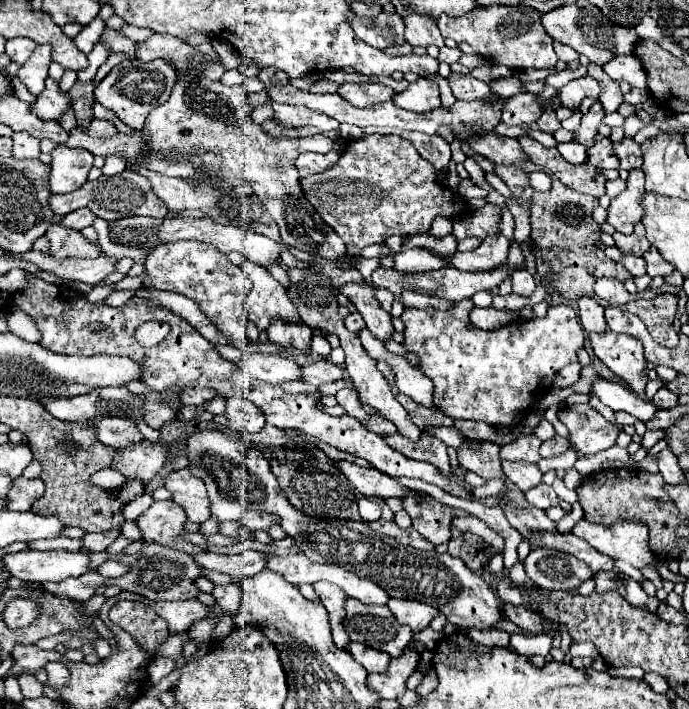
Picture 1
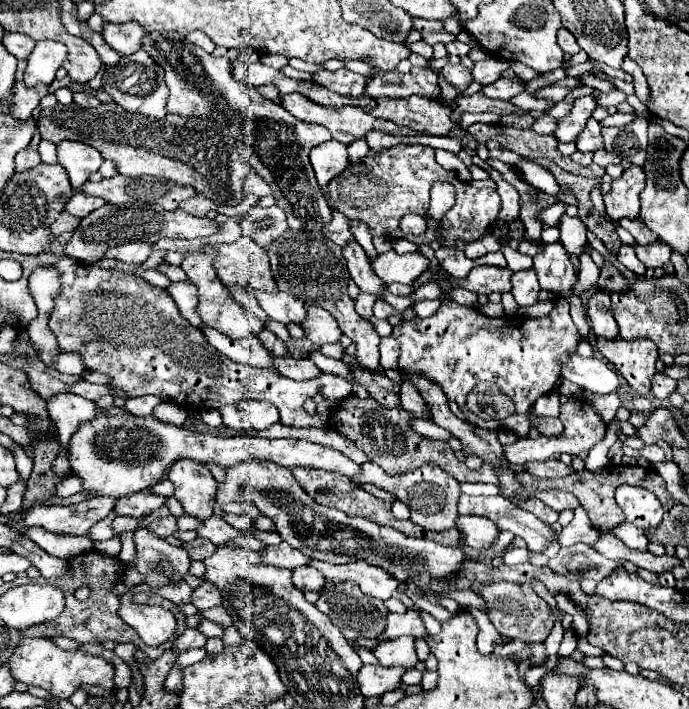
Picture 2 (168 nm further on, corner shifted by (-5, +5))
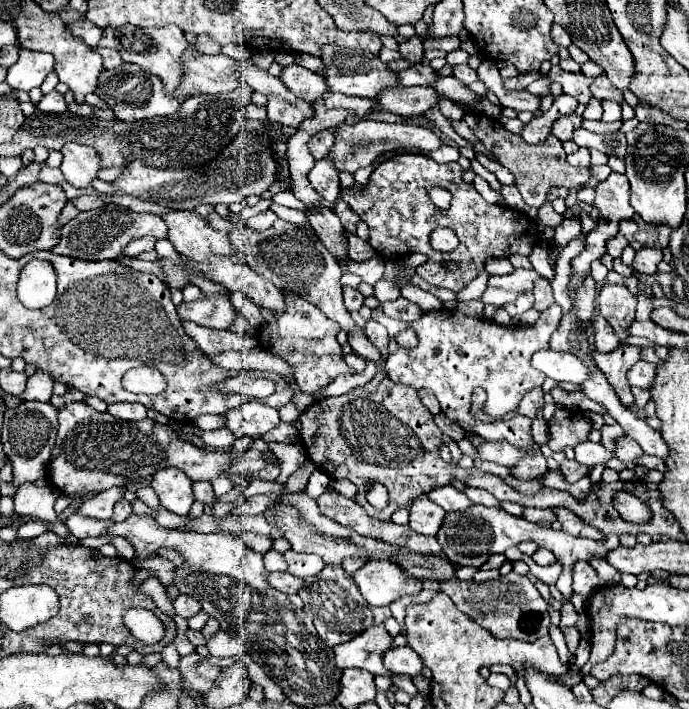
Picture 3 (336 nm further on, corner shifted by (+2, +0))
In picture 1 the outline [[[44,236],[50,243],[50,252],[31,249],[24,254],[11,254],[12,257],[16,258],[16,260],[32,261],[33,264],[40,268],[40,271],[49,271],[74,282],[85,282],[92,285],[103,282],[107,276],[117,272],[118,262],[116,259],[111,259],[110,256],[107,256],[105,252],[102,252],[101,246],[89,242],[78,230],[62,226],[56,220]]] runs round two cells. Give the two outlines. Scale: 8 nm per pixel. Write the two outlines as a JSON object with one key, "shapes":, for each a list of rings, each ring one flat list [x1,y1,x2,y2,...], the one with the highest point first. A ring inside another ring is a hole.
{"shapes":[[[54,223,44,234,50,243,50,253,56,261,64,258,97,258,102,254,101,246,92,244,78,230]],[[34,249,24,254,11,254,16,260,32,261,40,271,49,271,57,276,73,280,74,282,85,282,97,285,107,276,117,272,117,261,102,252,97,258,64,258,56,261,50,252,41,252]]]}

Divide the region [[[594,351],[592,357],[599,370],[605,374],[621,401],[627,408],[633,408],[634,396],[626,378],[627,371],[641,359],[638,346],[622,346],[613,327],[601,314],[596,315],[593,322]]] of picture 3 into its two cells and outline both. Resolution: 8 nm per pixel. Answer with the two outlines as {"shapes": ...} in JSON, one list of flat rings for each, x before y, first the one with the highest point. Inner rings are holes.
{"shapes":[[[601,314,596,315,592,329,594,347,598,352,613,352,619,348,620,340,613,331,613,327,601,317]],[[622,346,613,352,592,351,592,357,599,370,605,374,609,384,613,387,621,401,627,408,633,408,634,396,630,389,630,384,626,378,627,371,641,359,640,348,638,346]]]}

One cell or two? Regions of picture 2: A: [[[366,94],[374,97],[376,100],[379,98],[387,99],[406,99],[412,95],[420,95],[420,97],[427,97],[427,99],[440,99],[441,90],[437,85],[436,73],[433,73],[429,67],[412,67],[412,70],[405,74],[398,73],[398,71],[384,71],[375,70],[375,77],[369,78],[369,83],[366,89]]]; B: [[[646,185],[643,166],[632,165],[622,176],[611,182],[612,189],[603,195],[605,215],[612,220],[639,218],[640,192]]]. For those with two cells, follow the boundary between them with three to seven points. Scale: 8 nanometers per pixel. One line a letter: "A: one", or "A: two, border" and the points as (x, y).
A: one
B: one

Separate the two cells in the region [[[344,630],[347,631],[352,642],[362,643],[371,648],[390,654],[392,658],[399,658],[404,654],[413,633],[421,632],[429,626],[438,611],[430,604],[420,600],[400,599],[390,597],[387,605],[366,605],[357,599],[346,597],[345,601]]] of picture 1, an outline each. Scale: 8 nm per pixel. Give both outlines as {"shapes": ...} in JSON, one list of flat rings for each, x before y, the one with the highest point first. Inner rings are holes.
{"shapes":[[[346,597,344,608,344,630,352,642,371,646,392,658,402,656,410,645,412,631,397,623,387,605,366,605]],[[390,597,387,607,395,615,397,623,408,626,412,633,421,632,429,626,436,617,438,611,430,604,424,604,420,600,400,599]]]}

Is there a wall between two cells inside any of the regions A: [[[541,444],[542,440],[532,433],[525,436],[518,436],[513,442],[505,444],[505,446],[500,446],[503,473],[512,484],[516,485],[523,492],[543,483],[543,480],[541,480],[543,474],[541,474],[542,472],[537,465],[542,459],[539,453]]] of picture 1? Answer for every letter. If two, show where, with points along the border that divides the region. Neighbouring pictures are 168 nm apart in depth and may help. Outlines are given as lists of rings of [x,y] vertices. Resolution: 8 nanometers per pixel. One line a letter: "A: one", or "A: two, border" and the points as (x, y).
A: two, border (502, 460), (524, 460), (536, 464)

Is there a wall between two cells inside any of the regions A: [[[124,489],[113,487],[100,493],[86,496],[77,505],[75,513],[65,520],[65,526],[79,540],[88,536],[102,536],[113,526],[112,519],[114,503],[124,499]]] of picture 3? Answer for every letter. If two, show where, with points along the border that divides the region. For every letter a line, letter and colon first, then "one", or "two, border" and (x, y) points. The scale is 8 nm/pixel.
A: two, border (75, 513), (93, 517), (111, 519)

